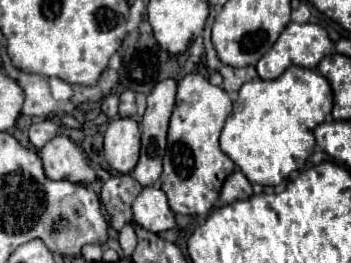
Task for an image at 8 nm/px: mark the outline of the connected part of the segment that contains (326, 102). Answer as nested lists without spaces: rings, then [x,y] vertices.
[[[291,65],[281,77],[273,81],[249,81],[239,89],[239,97],[233,105],[233,113],[229,115],[223,131],[221,131],[221,149],[231,157],[231,161],[249,177],[249,181],[257,185],[279,185],[293,171],[301,169],[315,149],[313,127],[327,121],[333,107],[331,85],[317,71]]]

